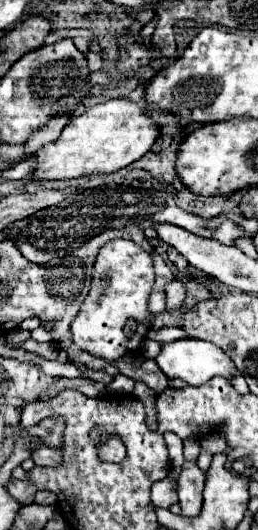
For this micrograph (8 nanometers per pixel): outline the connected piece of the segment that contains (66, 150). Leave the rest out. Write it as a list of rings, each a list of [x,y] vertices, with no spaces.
[[[110,98],[72,118],[56,142],[42,146],[34,154],[38,160],[34,180],[66,180],[98,172],[116,172],[142,158],[152,148],[158,134],[160,126],[146,112],[142,112],[136,102],[128,98]]]

